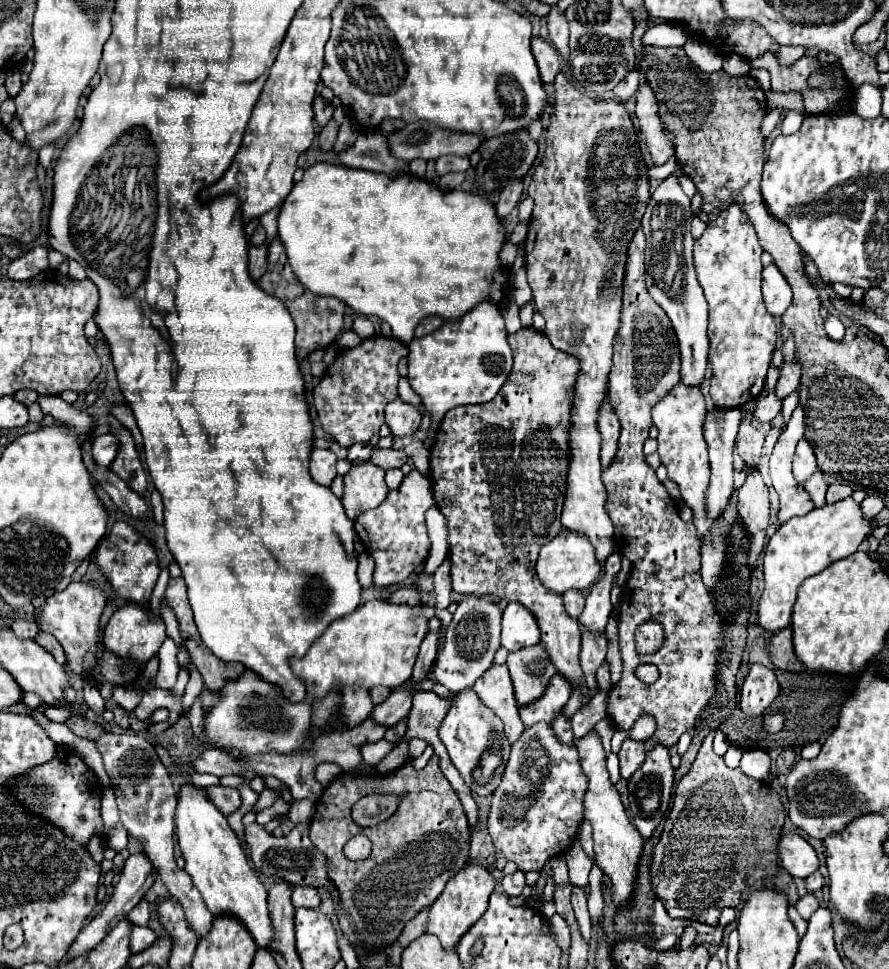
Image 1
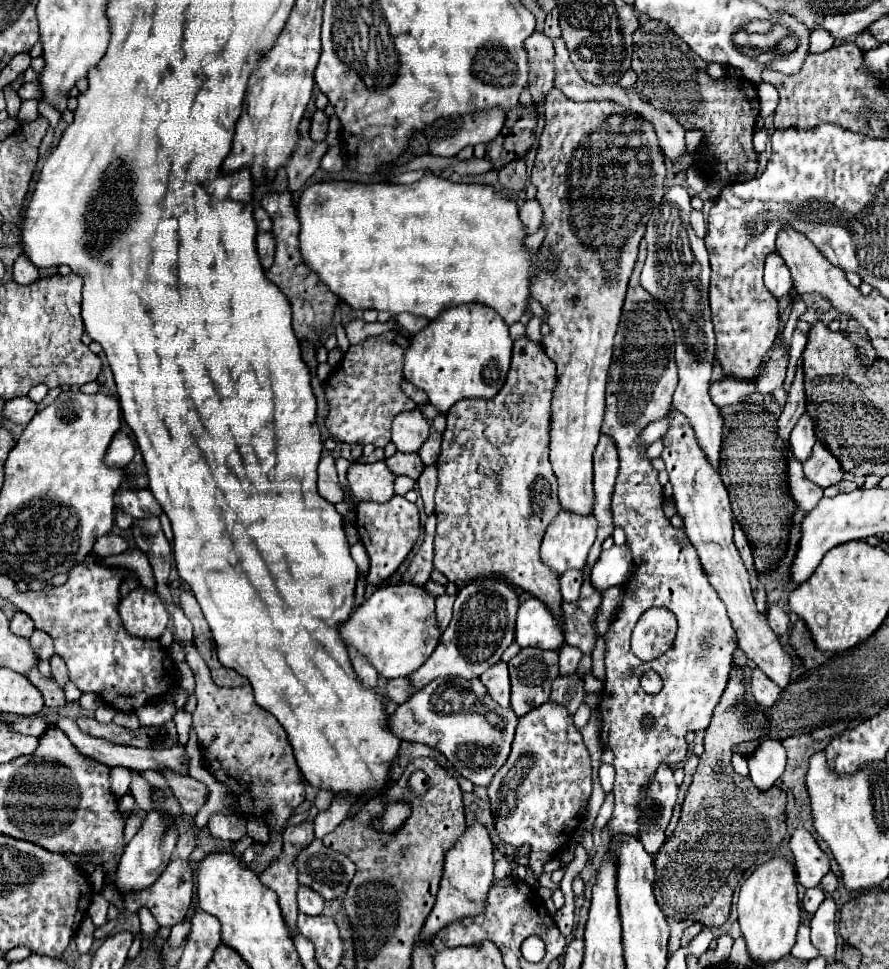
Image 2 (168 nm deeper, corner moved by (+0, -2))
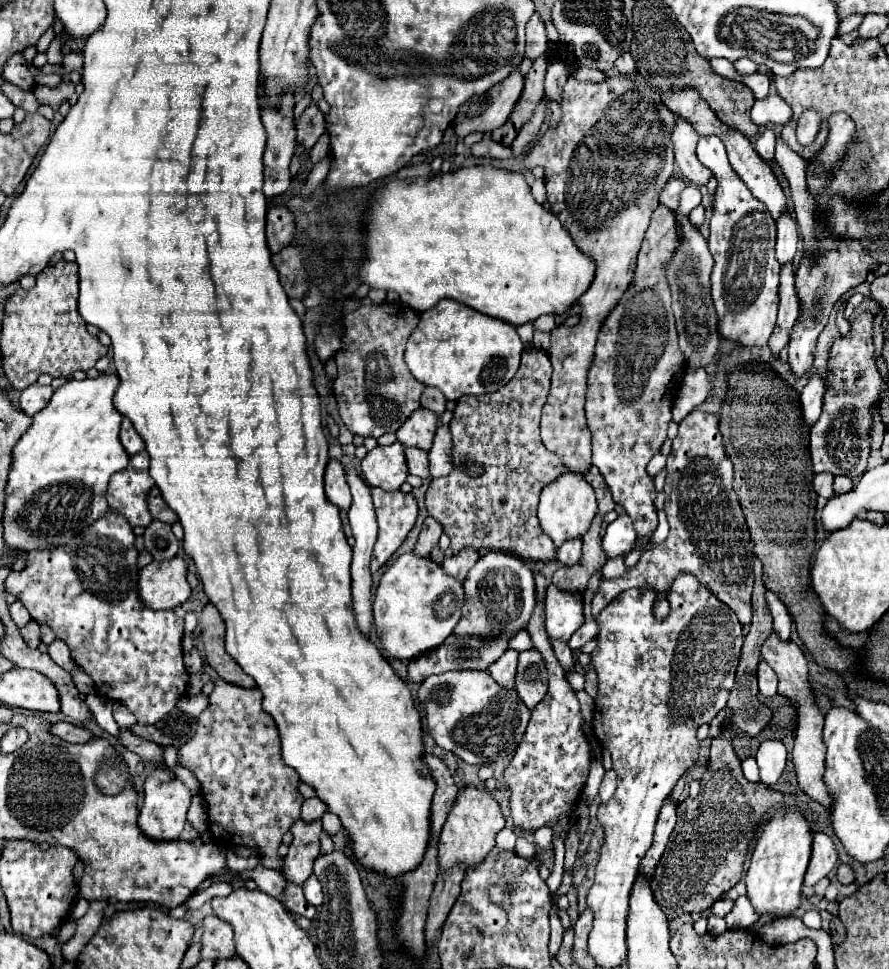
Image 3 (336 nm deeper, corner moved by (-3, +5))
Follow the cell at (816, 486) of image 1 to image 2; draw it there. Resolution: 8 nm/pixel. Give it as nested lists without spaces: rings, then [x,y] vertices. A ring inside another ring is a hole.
[[[821,440],[815,442],[811,456],[803,462],[803,472],[809,480],[821,484],[821,488],[837,484],[837,476],[845,474],[837,458],[825,448]]]

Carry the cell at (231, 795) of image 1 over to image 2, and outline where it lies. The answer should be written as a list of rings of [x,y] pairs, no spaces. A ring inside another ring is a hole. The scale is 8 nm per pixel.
[[[161,770],[161,774],[165,776],[171,794],[179,800],[183,812],[189,816],[195,816],[201,810],[201,806],[205,804],[207,786],[203,782],[193,780],[191,776],[181,776],[171,770]]]

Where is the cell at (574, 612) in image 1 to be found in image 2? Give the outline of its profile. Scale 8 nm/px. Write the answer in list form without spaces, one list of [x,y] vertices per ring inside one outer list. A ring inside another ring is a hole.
[[[565,570],[561,574],[561,594],[563,594],[563,600],[577,600],[581,582],[583,582],[583,578],[581,578],[579,570]]]

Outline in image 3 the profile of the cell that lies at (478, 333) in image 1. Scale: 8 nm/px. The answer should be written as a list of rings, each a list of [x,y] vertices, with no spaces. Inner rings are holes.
[[[442,299],[438,305],[420,315],[420,323],[408,339],[404,361],[418,381],[440,389],[446,399],[456,401],[464,395],[484,395],[504,387],[518,371],[522,349],[524,343],[520,341],[516,327],[512,327],[510,323],[474,311],[472,307],[466,307],[454,299]]]

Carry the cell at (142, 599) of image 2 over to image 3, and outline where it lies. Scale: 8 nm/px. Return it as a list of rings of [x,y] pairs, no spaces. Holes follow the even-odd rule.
[[[180,557],[146,565],[138,577],[138,595],[142,605],[152,611],[172,611],[184,605],[190,597],[186,573],[186,563]]]

